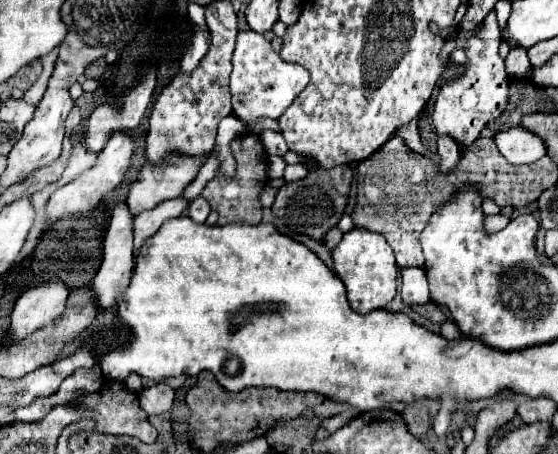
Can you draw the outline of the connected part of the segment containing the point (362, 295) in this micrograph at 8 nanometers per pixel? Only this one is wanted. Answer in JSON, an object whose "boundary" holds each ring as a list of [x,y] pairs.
{"boundary":[[[353,228],[343,234],[343,240],[333,248],[335,272],[347,288],[347,298],[351,308],[359,314],[367,314],[377,308],[385,308],[393,300],[397,290],[399,266],[391,252],[391,246],[377,232],[367,232],[365,228]]]}

